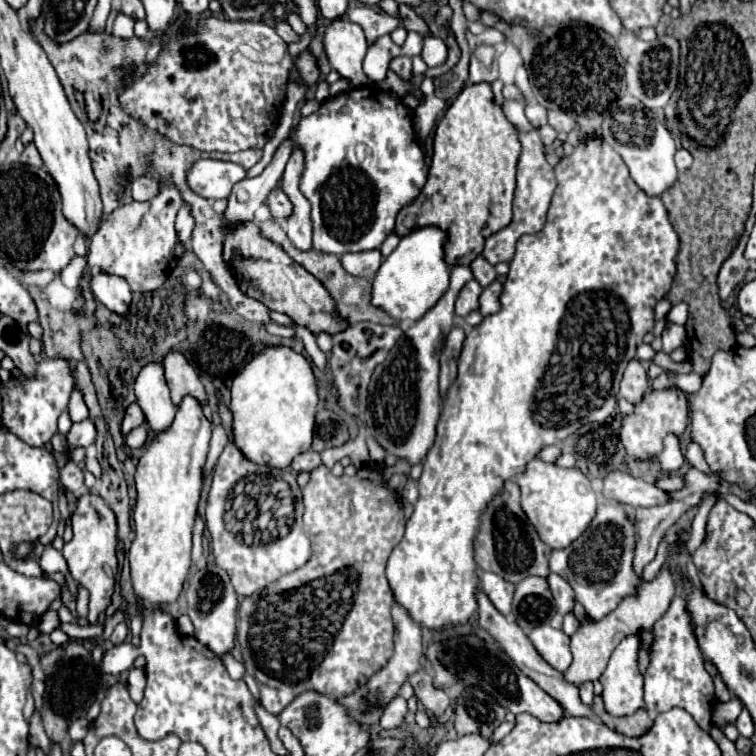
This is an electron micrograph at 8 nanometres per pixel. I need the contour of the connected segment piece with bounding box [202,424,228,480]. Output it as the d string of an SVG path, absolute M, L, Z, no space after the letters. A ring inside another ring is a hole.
M216 424L212 428L212 438L210 438L210 450L208 450L208 456L206 456L206 462L202 466L202 478L206 480L210 474L212 474L212 468L220 456L220 452L224 450L224 446L228 444L228 434L224 430L222 424Z

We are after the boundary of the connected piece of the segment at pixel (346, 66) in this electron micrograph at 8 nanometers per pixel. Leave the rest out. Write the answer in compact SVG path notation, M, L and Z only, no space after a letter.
M346 18L334 20L322 38L322 46L330 66L354 86L368 86L368 78L362 72L362 60L366 56L368 44L364 32L358 24L352 24Z

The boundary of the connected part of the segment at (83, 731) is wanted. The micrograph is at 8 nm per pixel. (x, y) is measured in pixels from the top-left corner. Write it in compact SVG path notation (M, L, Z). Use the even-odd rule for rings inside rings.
M80 718L80 720L73 720L69 726L68 733L73 743L82 741L89 730L89 723Z

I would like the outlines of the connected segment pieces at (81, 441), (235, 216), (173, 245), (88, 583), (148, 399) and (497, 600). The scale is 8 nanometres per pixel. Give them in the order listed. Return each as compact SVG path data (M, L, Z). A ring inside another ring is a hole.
M90 418L78 422L78 424L72 424L66 440L72 444L72 446L90 446L94 444L96 440L96 428L94 428L94 422Z
M284 140L280 144L280 148L276 150L272 162L264 168L264 172L256 178L248 178L248 180L240 180L230 194L228 200L228 208L222 216L222 224L224 230L240 220L252 220L254 212L258 210L258 206L262 206L268 198L268 194L276 188L278 180L284 174L284 166L288 162L292 154L292 140Z
M162 184L160 196L148 202L130 202L114 210L112 220L106 220L90 238L90 252L86 258L86 268L90 274L106 272L122 276L132 292L154 292L160 288L168 274L174 270L174 262L184 254L184 246L176 240L174 220L182 206L176 188Z
M84 494L80 496L76 510L70 518L74 536L68 544L64 544L64 558L68 562L70 576L88 590L90 602L88 602L88 622L98 624L98 616L108 608L114 582L118 572L118 559L116 556L118 537L116 532L116 516L114 512L104 504L104 500L96 494Z
M146 364L136 378L136 402L146 414L146 422L150 424L154 434L166 432L176 416L174 404L170 400L170 390L164 380L164 370L160 364Z
M482 572L480 576L480 588L490 598L490 602L496 606L496 610L504 616L512 610L512 596L514 596L514 584L506 582L504 578L496 576L494 572Z

